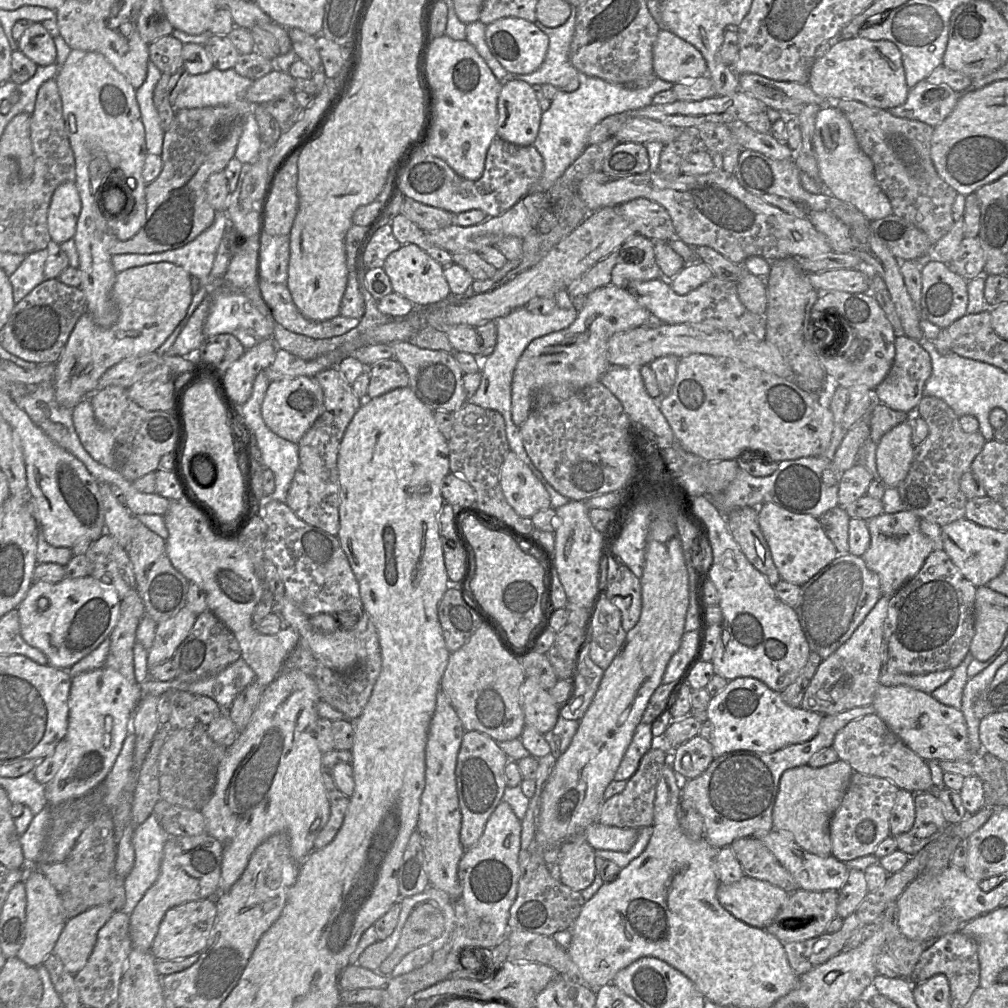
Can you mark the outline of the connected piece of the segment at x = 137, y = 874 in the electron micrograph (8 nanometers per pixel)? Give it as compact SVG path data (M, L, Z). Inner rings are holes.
M152 813L133 832L134 865L124 878L125 904L121 911L130 915L160 873L163 848L169 835Z

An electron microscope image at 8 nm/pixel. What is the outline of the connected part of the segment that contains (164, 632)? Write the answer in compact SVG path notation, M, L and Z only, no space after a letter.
M185 605L177 614L157 623L153 644L148 651L148 670L169 660L190 633L196 614Z

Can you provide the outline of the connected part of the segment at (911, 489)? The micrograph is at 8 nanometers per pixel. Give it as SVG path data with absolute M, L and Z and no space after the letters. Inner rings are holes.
M923 396L916 407L916 415L926 422L928 435L920 445L914 447L909 472L896 489L906 510L943 527L965 517L968 499L960 489L960 479L970 471L973 460L986 440L979 431L964 432L959 416L937 397Z

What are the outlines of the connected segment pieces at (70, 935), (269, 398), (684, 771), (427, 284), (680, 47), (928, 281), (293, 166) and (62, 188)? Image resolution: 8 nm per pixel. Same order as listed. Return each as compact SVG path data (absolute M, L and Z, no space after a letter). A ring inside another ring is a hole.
M105 903L66 920L53 954L69 973L75 975L85 966L95 946L98 931L114 912L114 908Z
M298 376L272 381L266 391L261 414L266 425L281 438L298 443L324 412L324 395L314 377Z
M699 735L679 745L667 755L667 763L671 764L676 773L687 779L700 776L714 759L711 742Z
M415 244L402 245L385 260L384 270L392 290L411 301L416 308L426 308L452 297L450 287L443 275L444 267Z
M666 29L659 30L653 44L653 71L657 78L673 84L708 75L701 52Z
M930 261L921 268L921 314L932 324L947 329L954 321L966 315L968 304L967 283L958 274L952 272L948 265Z
M296 152L278 174L266 209L265 231L271 236L290 235L299 206L297 191L298 184L298 161L300 152Z
M65 182L55 189L47 216L48 231L53 242L62 244L73 239L81 206L75 182Z

